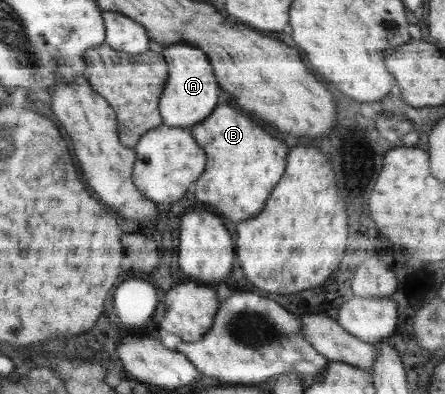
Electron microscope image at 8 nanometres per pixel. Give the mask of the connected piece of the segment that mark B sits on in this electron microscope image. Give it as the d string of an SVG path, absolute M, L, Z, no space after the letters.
M221 103L207 120L191 127L197 145L206 155L204 172L195 181L195 199L203 209L236 224L261 213L285 171L289 153L285 141L271 137L271 133L255 121L258 120Z

